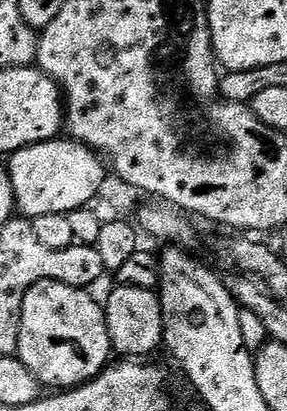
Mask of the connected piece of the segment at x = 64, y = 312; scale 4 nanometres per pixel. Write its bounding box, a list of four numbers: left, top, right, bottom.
[16,281,113,391]

